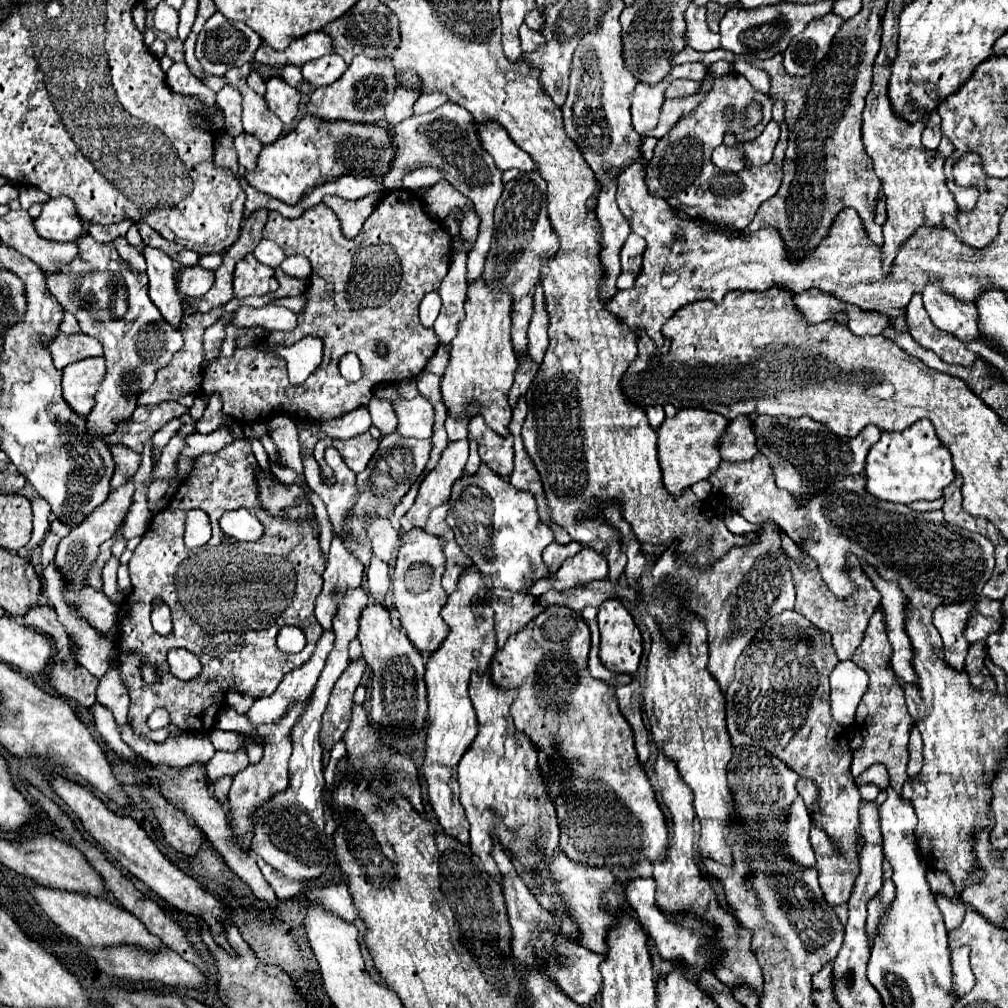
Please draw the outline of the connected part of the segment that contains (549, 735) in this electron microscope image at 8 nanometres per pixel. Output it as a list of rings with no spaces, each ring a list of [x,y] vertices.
[[[548,606],[544,608],[542,614],[538,614],[526,628],[524,632],[518,632],[516,636],[510,636],[506,640],[506,644],[496,650],[492,662],[490,662],[490,676],[494,680],[494,684],[502,686],[502,688],[518,688],[518,698],[512,702],[510,706],[510,714],[514,718],[514,724],[520,732],[524,732],[534,744],[538,744],[548,756],[552,754],[552,748],[560,748],[564,760],[568,762],[568,772],[572,772],[572,792],[562,792],[556,798],[556,812],[558,812],[558,824],[560,824],[560,846],[564,846],[564,852],[568,852],[568,856],[572,860],[580,860],[580,864],[600,864],[600,866],[630,866],[634,864],[634,860],[664,860],[666,856],[666,848],[668,848],[668,832],[666,832],[666,822],[664,816],[654,800],[654,790],[638,762],[636,750],[634,750],[634,738],[632,738],[632,728],[628,728],[628,722],[624,720],[624,716],[618,710],[618,702],[616,702],[616,694],[614,688],[610,684],[604,684],[602,680],[596,680],[590,676],[586,660],[588,660],[588,652],[590,652],[590,628],[586,624],[586,620],[582,618],[580,612],[574,612],[568,606]]]

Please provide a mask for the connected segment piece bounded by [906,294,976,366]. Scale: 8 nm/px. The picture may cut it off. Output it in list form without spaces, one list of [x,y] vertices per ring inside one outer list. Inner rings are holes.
[[[912,294],[906,312],[908,312],[908,326],[912,328],[910,334],[920,346],[932,350],[948,364],[970,366],[976,360],[976,354],[970,352],[960,340],[956,340],[956,336],[952,336],[944,330],[938,330],[932,324],[930,316],[926,314],[920,294]]]

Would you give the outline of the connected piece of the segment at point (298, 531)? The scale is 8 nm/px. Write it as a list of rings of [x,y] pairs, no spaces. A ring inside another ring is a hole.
[[[234,440],[232,444],[224,446],[224,448],[222,448],[220,452],[216,452],[216,454],[208,454],[208,452],[206,452],[206,454],[202,454],[200,458],[196,458],[196,464],[194,464],[192,472],[186,476],[186,480],[180,482],[180,486],[178,486],[178,490],[176,490],[176,494],[172,496],[170,504],[168,504],[164,510],[160,510],[160,512],[154,514],[150,528],[146,530],[146,534],[142,536],[140,544],[138,544],[136,550],[134,550],[134,556],[132,556],[132,560],[130,560],[130,564],[128,564],[128,566],[130,566],[130,578],[132,578],[132,592],[126,596],[124,604],[120,606],[120,618],[118,618],[120,632],[122,632],[122,634],[120,634],[122,640],[118,640],[118,648],[120,648],[118,668],[120,668],[120,672],[122,672],[122,680],[124,680],[124,684],[126,684],[129,693],[130,724],[134,726],[136,734],[144,734],[144,736],[154,736],[154,738],[156,738],[156,732],[152,732],[152,730],[146,726],[146,718],[148,718],[148,716],[152,714],[152,710],[158,708],[158,706],[164,708],[164,710],[168,710],[170,720],[172,720],[180,730],[186,730],[186,732],[210,732],[210,730],[212,730],[212,724],[216,722],[216,720],[214,720],[216,714],[218,714],[220,708],[224,706],[224,692],[226,692],[228,688],[234,686],[238,692],[244,692],[244,694],[250,694],[250,696],[256,696],[256,698],[270,696],[270,694],[276,690],[276,686],[280,684],[280,680],[282,680],[288,672],[292,672],[294,668],[300,668],[304,662],[310,660],[310,656],[312,656],[312,652],[314,652],[314,648],[316,648],[316,642],[320,640],[320,636],[322,636],[322,632],[324,632],[324,630],[320,628],[316,616],[314,616],[314,600],[316,600],[316,596],[320,594],[320,588],[322,588],[322,572],[324,572],[324,560],[322,560],[322,552],[320,552],[320,546],[318,546],[318,536],[312,536],[312,532],[308,532],[308,528],[300,528],[300,524],[296,524],[296,520],[292,520],[292,524],[284,524],[284,520],[268,520],[268,518],[266,518],[266,520],[264,520],[264,534],[262,534],[262,538],[256,540],[256,542],[238,542],[238,540],[234,540],[234,538],[224,536],[224,534],[220,532],[220,528],[218,528],[218,518],[220,518],[224,512],[228,512],[228,510],[246,508],[246,510],[250,510],[252,514],[260,514],[260,504],[256,504],[256,484],[252,484],[252,468],[256,468],[256,458],[254,458],[252,448],[250,448],[250,444],[248,444],[246,440]],[[194,508],[200,508],[200,510],[206,512],[206,516],[210,518],[210,524],[212,524],[212,538],[210,538],[208,544],[190,550],[190,548],[184,546],[184,542],[182,542],[182,546],[180,546],[180,542],[176,542],[176,540],[180,540],[180,536],[174,536],[174,534],[184,534],[184,518],[186,518],[186,512],[188,512],[188,510],[194,510]],[[154,596],[164,598],[166,604],[168,604],[168,608],[172,610],[174,630],[172,630],[170,636],[160,636],[160,634],[156,634],[154,628],[152,628],[152,624],[150,624],[150,602],[152,602]],[[284,624],[292,624],[292,626],[298,626],[298,628],[304,630],[308,642],[306,642],[306,648],[304,648],[302,652],[298,652],[298,654],[284,654],[284,652],[278,650],[278,646],[276,646],[276,634],[278,634],[278,630],[280,630]],[[176,646],[186,648],[186,650],[192,650],[192,652],[200,658],[200,662],[202,662],[202,672],[200,672],[198,678],[184,682],[184,680],[178,680],[178,678],[174,678],[174,676],[170,674],[168,662],[166,662],[166,652],[168,652],[170,648],[176,648]],[[140,656],[144,656],[148,662],[152,662],[152,664],[158,668],[160,680],[158,680],[156,684],[144,684],[144,680],[140,680],[140,668],[138,668],[138,666],[140,666]]]

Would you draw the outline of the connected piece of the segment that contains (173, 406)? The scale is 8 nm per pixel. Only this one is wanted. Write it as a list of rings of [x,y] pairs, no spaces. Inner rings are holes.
[[[160,402],[156,406],[138,406],[136,412],[128,422],[124,422],[122,432],[114,432],[104,436],[108,444],[122,444],[138,454],[142,454],[144,444],[152,438],[156,430],[160,430],[168,420],[178,418],[186,414],[188,408],[184,408],[178,402]]]

